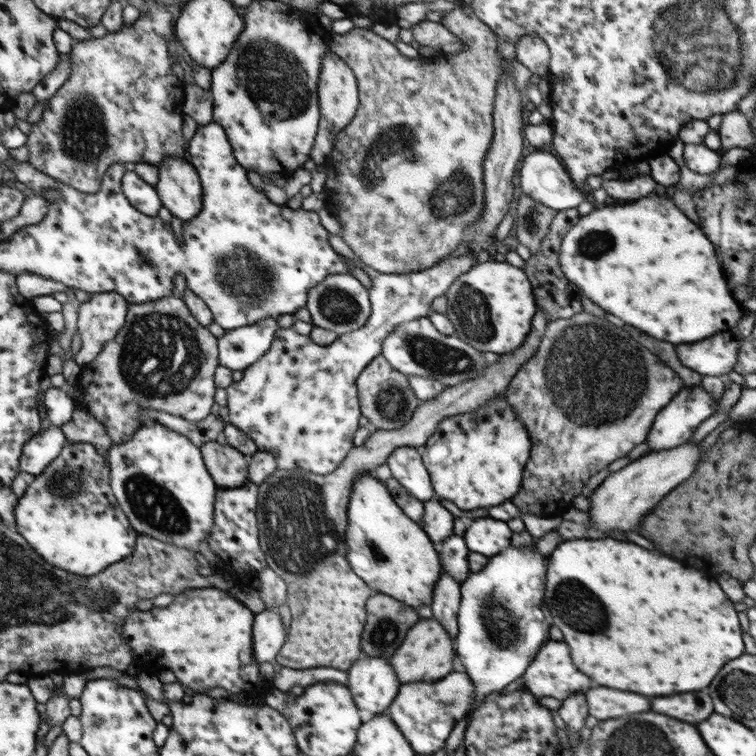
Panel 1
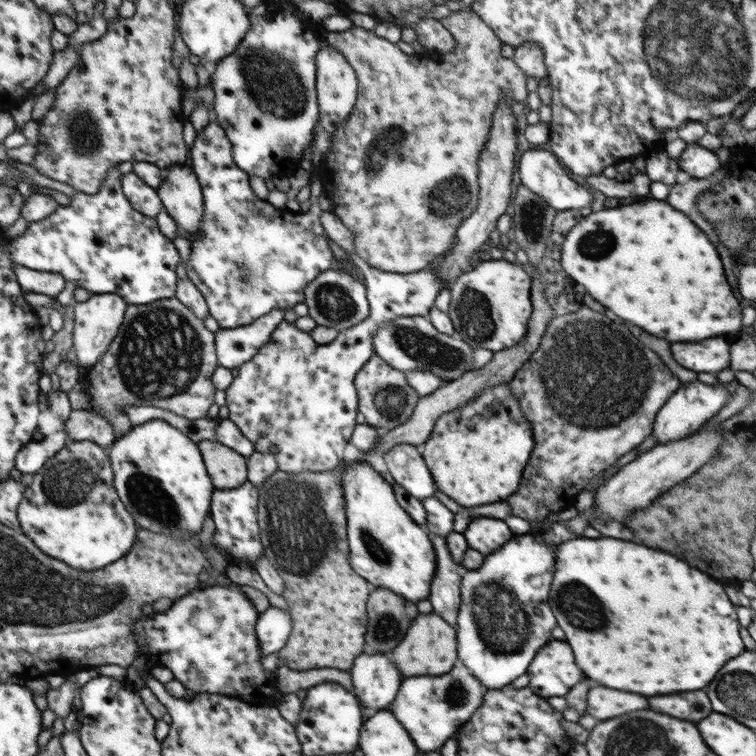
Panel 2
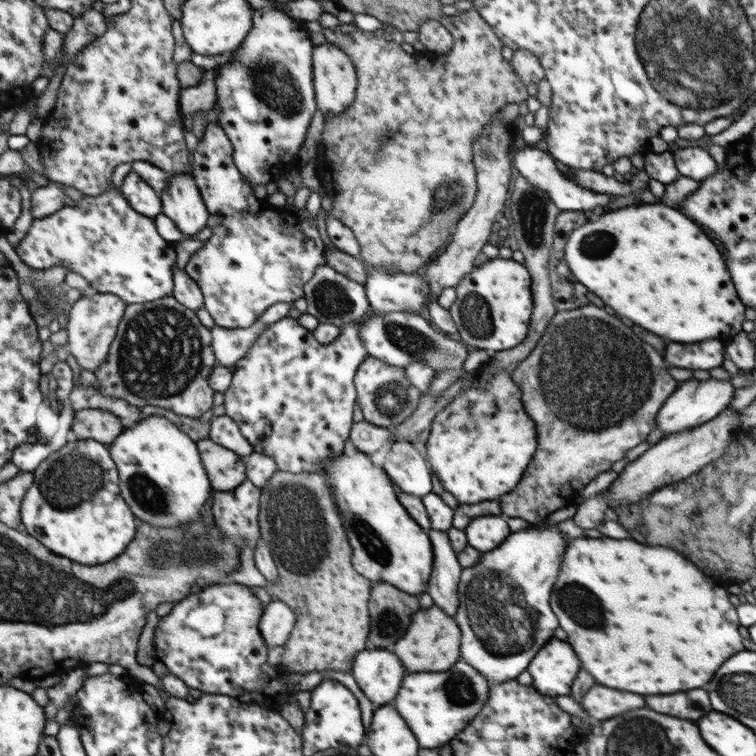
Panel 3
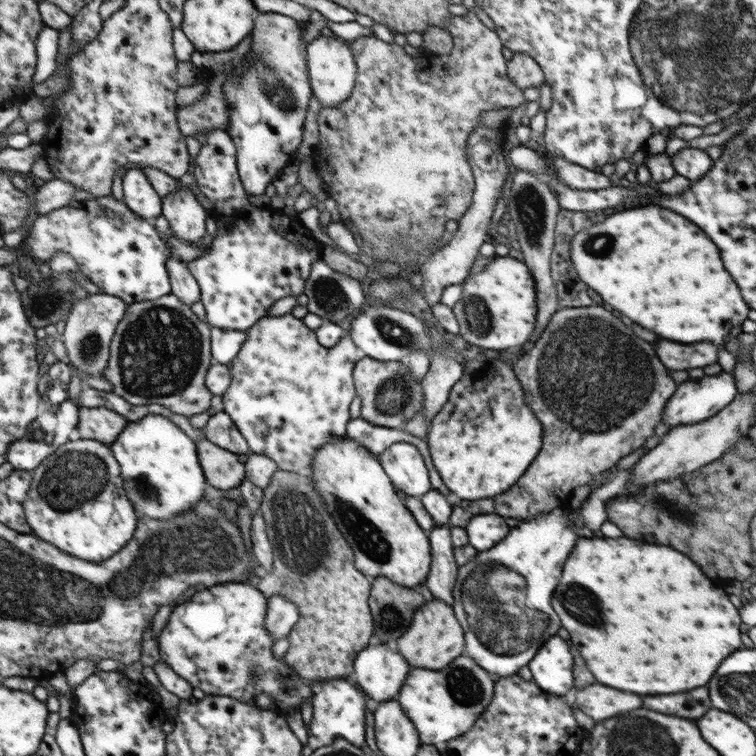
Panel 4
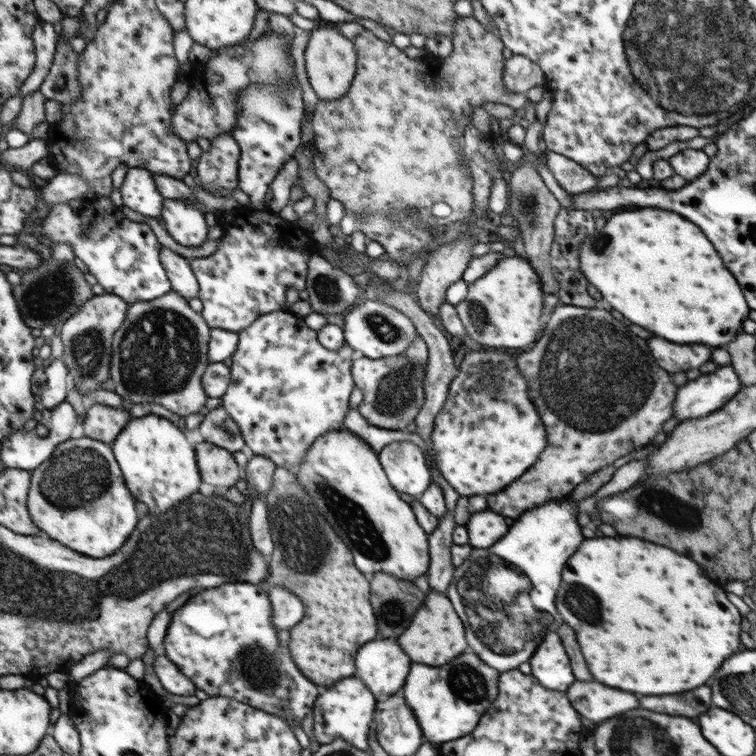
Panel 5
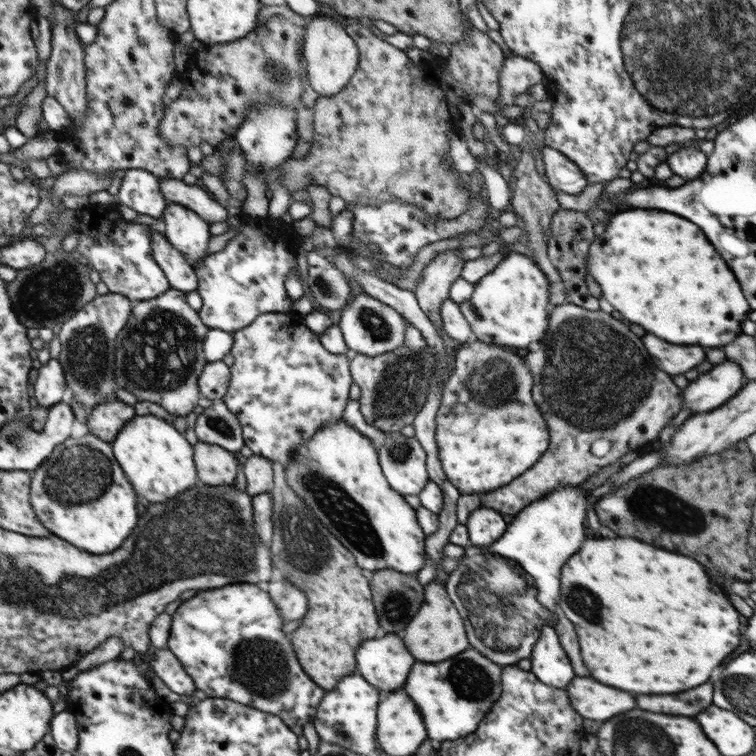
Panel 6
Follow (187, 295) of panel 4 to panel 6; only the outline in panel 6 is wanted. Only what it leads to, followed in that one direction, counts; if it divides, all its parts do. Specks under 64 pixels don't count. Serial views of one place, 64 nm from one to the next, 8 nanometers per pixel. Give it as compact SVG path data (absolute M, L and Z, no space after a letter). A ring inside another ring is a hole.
M148 226L148 228L152 252L155 254L160 268L166 274L171 288L182 292L197 290L197 276L194 267L184 254L170 245L164 234L160 232L161 230L154 230L152 226Z

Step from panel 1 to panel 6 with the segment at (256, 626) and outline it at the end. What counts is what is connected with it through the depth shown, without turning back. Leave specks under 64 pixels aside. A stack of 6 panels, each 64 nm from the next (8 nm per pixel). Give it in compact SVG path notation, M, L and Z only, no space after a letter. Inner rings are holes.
M274 578L269 583L268 593L274 600L274 604L280 608L286 622L302 618L306 614L308 598L304 596L304 592L298 586L294 586L287 580L280 580L280 578Z

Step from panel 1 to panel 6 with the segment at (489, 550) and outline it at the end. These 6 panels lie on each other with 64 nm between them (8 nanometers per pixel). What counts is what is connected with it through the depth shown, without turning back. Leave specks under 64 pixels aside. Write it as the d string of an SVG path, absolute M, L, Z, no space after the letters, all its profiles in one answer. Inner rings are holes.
M492 508L474 510L468 518L467 531L472 545L487 547L498 540L506 530L501 514Z

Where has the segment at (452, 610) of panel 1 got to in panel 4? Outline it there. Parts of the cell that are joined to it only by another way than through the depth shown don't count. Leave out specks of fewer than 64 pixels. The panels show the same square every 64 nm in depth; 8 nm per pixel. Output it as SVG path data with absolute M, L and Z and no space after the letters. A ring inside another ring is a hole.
M448 522L428 532L432 560L425 584L434 598L454 608L452 590L457 580L459 566L454 558L451 526L451 523Z

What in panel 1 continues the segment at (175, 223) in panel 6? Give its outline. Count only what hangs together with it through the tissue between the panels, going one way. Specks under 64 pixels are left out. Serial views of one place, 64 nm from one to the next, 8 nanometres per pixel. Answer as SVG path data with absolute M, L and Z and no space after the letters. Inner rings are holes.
M184 158L165 159L158 168L161 174L156 188L159 189L164 206L183 223L196 219L203 210L198 170L194 165L184 162Z

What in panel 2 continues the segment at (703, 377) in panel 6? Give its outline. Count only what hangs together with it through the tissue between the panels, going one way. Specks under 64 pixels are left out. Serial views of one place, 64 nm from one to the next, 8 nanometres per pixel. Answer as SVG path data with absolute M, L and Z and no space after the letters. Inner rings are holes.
M699 380L681 383L678 390L670 396L666 404L656 413L654 428L652 435L658 443L668 443L668 441L676 441L688 435L693 435L702 426L714 418L721 408L731 400L728 395L726 384L708 385Z

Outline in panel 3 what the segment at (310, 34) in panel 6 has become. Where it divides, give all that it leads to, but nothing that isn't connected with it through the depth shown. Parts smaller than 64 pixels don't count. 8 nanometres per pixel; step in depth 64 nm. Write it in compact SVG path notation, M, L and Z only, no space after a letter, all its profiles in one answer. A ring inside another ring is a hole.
M328 41L314 45L312 49L312 76L314 76L315 100L318 108L328 115L341 114L354 101L357 72L344 49Z

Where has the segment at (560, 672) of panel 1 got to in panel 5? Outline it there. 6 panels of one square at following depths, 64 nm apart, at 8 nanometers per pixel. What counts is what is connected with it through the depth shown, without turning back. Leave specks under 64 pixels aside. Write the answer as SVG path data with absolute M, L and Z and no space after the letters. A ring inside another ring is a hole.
M545 632L544 640L530 657L529 663L531 674L538 679L540 685L548 689L568 690L568 686L576 680L570 668L570 660L556 632Z

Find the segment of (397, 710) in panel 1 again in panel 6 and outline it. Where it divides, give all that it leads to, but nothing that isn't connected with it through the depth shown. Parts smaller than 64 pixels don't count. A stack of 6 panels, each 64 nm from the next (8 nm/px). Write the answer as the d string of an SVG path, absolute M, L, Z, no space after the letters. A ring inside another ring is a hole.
M472 646L435 663L416 661L402 687L417 704L428 738L433 742L459 739L476 730L502 694L502 665L488 659Z

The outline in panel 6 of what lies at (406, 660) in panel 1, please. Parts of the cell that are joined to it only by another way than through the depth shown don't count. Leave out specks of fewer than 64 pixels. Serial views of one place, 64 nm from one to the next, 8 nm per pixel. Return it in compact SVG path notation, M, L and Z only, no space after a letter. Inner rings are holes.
M432 580L429 584L426 584L424 591L424 603L402 633L408 651L414 655L417 661L435 663L467 650L470 642L467 638L464 621L447 594L445 584Z

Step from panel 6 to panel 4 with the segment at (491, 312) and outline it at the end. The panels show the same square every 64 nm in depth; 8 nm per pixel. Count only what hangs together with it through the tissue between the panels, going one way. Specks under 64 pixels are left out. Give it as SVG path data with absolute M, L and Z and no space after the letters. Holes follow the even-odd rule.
M494 256L484 269L462 282L462 298L452 306L460 334L470 344L483 349L512 350L526 345L536 328L536 282L524 261Z

